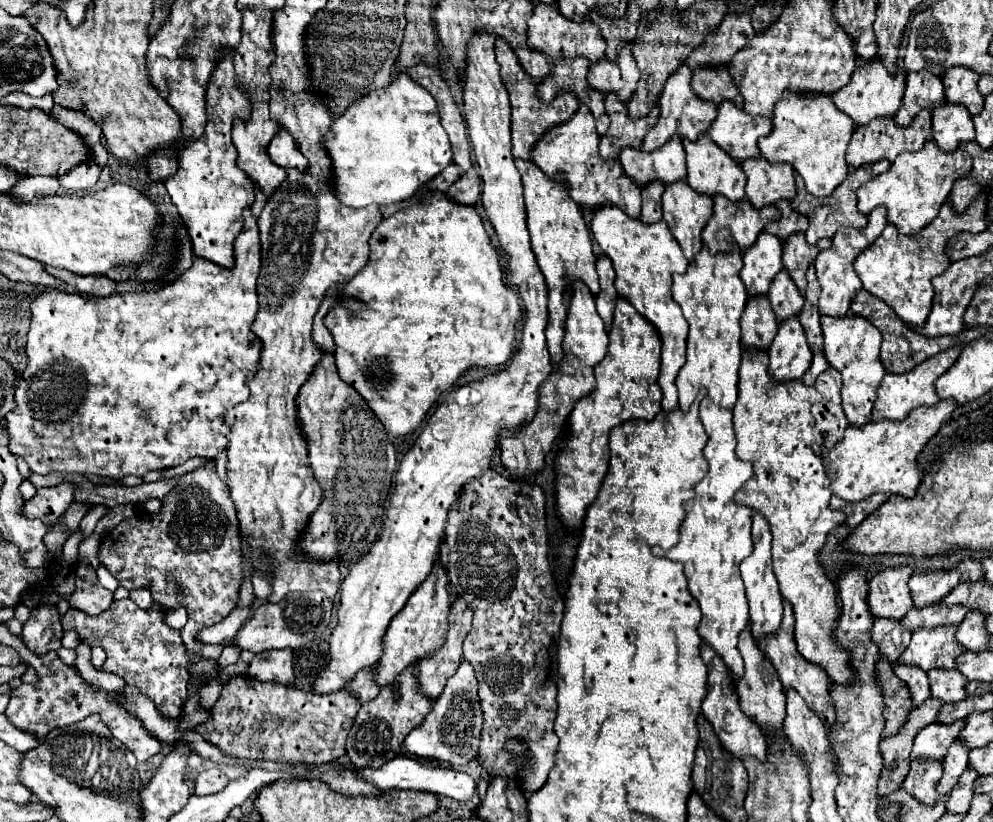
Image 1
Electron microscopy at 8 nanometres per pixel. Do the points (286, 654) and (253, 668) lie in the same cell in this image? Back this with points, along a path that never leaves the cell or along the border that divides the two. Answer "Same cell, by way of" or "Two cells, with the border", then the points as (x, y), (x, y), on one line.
Same cell, by way of (274, 666)

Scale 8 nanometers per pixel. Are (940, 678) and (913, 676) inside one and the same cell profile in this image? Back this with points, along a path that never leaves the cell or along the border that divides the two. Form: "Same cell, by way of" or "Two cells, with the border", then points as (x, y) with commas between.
Two cells, with the border (927, 672), (931, 689), (931, 696)

